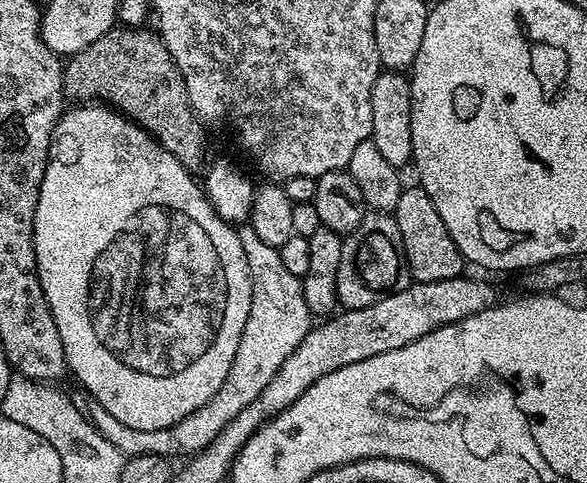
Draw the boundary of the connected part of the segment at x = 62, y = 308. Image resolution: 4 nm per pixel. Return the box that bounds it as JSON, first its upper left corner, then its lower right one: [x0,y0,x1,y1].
[33,101,251,429]

